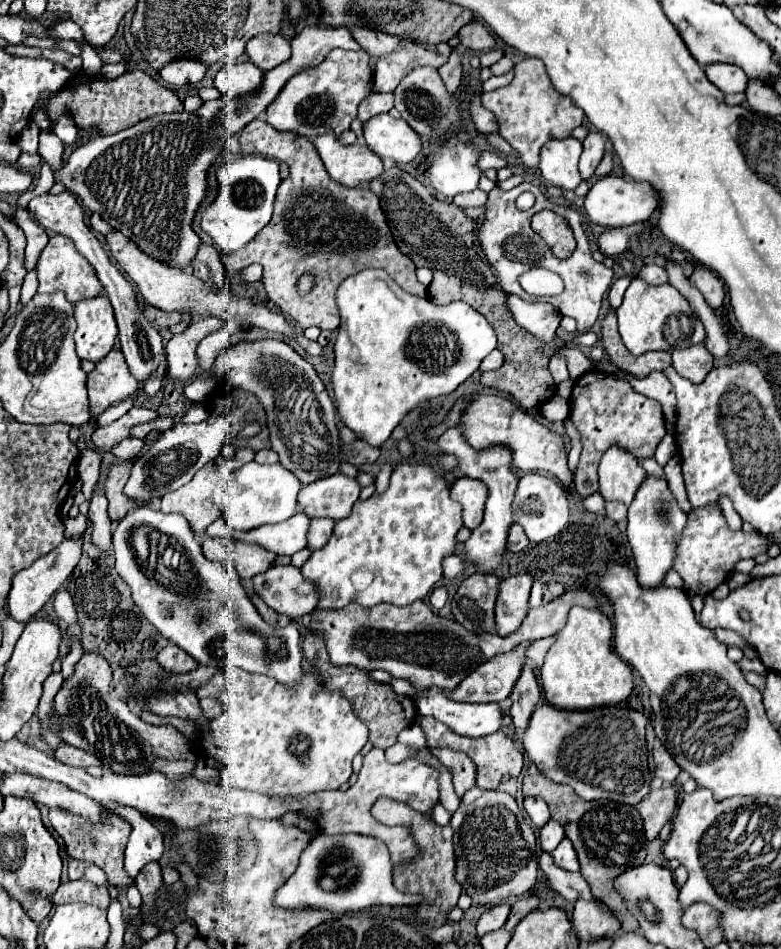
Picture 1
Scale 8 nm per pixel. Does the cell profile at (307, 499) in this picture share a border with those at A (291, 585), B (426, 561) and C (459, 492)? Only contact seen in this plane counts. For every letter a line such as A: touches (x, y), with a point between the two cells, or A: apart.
A: apart
B: touches (349, 513)
C: apart

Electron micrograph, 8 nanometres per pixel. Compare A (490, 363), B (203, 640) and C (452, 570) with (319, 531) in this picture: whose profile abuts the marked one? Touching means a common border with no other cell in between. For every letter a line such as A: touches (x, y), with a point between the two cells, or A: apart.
A: apart
B: apart
C: apart

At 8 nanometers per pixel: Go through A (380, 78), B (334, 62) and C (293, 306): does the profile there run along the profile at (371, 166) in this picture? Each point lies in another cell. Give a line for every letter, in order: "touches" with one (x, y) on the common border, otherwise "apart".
A: apart
B: touches (326, 133)
C: touches (329, 174)

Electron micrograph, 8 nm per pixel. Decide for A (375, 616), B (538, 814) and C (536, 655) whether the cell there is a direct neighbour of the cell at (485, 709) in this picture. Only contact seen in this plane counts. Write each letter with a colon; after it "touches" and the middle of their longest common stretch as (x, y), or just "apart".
A: touches (434, 686)
B: apart
C: apart

